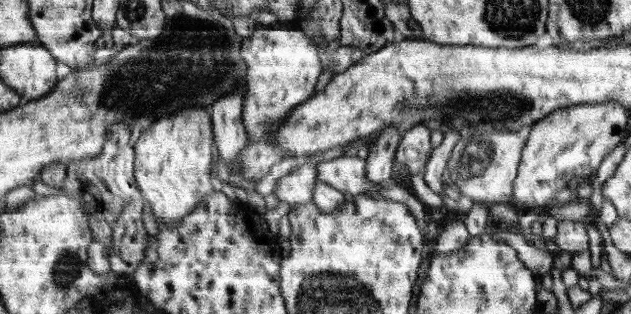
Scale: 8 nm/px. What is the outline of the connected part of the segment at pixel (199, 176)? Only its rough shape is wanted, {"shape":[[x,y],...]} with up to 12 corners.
{"shape":[[211,107],[157,119],[135,143],[155,215],[217,193]]}

